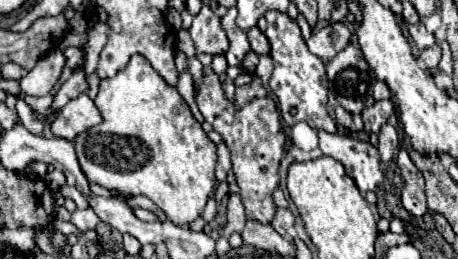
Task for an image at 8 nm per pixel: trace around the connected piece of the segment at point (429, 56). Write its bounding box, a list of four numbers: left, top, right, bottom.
[420,44,440,74]

